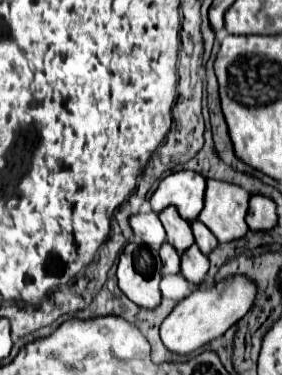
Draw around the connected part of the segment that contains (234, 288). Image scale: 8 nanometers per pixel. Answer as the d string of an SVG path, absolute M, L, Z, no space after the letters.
M231 275L221 279L211 289L195 289L189 297L177 303L171 315L161 325L161 341L173 353L187 355L205 343L221 337L231 325L235 325L255 303L257 283L247 279L247 275Z

